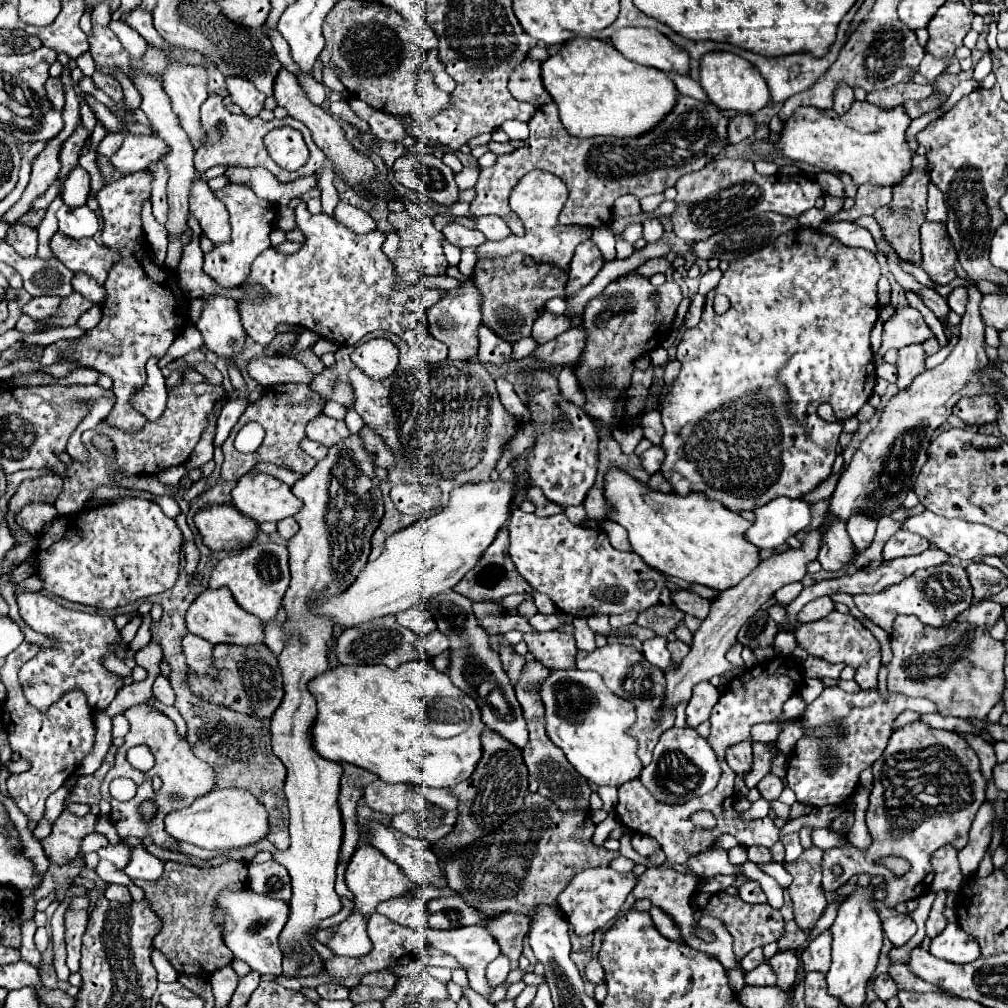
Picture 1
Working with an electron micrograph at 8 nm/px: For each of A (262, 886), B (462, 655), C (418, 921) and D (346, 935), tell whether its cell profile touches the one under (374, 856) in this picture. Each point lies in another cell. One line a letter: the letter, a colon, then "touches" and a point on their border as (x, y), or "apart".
A: apart
B: apart
C: touches (388, 899)
D: touches (360, 913)

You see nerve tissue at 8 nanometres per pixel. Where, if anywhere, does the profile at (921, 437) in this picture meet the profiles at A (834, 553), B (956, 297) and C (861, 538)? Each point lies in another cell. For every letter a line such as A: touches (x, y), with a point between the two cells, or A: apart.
A: touches (839, 518)
B: touches (967, 300)
C: touches (863, 513)

